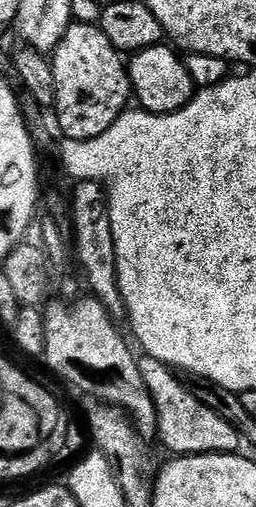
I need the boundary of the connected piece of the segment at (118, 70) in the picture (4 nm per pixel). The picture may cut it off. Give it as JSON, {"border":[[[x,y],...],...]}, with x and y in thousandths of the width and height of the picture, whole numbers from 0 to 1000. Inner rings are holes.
{"border":[[[289,43],[207,99],[203,124],[215,146],[207,215],[227,217],[227,249],[246,274],[359,276],[391,268],[391,260],[422,260],[512,207],[496,124],[438,79],[406,71],[395,49]]]}

